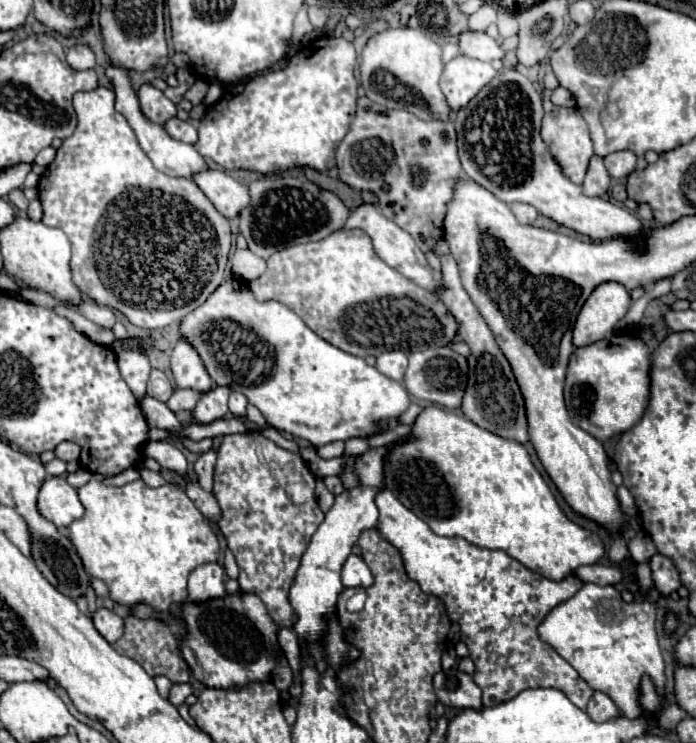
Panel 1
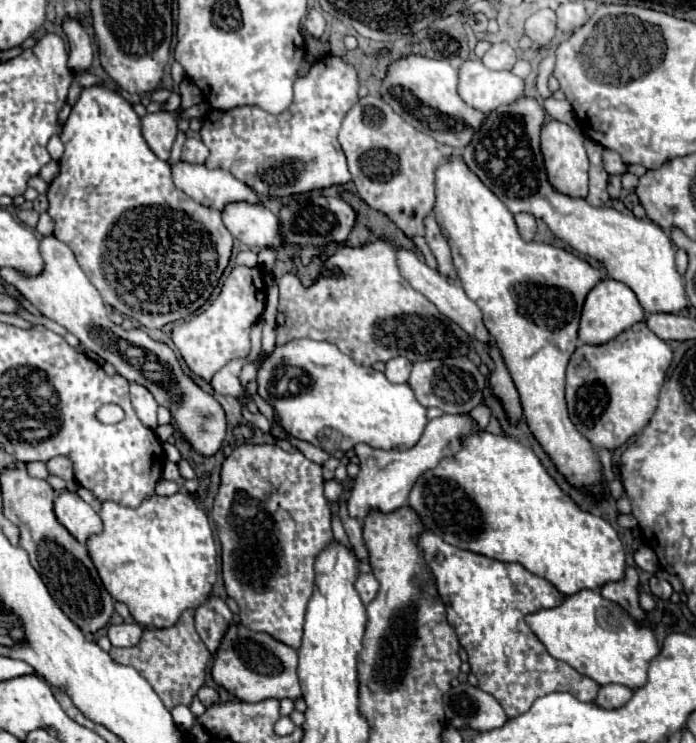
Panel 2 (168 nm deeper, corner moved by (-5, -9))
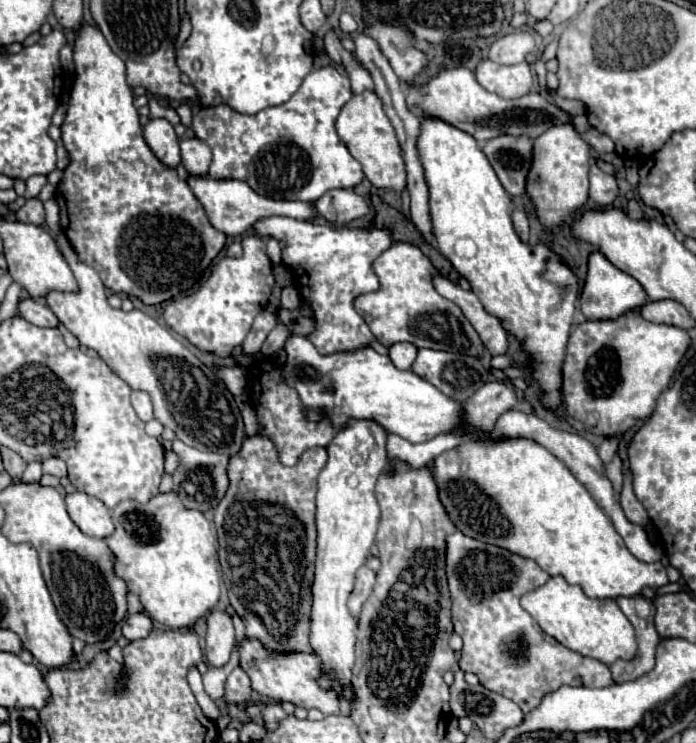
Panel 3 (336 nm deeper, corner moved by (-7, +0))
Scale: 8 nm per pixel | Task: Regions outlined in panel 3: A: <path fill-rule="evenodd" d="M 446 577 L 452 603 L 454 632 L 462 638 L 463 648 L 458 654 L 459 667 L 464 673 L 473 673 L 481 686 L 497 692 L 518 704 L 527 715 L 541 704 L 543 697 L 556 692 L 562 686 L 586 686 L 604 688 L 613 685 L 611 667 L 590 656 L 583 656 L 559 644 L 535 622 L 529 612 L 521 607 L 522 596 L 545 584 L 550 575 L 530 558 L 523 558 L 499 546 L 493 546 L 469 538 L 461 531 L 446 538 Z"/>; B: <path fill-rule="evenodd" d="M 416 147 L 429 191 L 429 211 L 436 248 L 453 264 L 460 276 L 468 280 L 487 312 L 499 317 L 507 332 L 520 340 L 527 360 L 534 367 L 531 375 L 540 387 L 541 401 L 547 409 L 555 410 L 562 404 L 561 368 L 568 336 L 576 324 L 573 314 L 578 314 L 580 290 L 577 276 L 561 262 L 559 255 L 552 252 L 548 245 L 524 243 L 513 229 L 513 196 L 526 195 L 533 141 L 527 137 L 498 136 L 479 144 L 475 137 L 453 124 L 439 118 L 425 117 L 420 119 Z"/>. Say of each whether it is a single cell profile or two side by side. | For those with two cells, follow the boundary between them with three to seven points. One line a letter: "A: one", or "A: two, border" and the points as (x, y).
A: one
B: two, border (479, 144), (481, 151), (488, 159), (501, 185), (512, 196)

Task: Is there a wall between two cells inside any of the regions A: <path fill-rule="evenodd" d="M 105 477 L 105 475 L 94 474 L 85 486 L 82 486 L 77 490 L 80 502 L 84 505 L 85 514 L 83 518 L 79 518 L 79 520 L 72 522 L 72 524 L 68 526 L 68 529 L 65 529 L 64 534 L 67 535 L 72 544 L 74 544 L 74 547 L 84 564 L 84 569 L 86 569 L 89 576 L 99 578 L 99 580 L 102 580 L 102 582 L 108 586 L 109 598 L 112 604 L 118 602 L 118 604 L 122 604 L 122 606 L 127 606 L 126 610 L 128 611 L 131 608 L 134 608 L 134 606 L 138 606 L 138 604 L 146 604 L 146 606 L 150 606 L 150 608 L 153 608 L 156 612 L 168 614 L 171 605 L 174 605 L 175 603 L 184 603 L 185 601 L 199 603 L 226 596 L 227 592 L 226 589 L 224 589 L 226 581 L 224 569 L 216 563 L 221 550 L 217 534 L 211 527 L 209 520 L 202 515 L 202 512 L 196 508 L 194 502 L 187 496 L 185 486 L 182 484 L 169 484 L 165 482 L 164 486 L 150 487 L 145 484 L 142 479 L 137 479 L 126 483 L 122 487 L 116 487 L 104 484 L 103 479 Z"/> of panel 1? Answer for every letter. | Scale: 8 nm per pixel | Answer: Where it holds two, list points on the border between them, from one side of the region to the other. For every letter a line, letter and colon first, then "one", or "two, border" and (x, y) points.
A: two, border (215, 563), (203, 563), (187, 577), (187, 600)

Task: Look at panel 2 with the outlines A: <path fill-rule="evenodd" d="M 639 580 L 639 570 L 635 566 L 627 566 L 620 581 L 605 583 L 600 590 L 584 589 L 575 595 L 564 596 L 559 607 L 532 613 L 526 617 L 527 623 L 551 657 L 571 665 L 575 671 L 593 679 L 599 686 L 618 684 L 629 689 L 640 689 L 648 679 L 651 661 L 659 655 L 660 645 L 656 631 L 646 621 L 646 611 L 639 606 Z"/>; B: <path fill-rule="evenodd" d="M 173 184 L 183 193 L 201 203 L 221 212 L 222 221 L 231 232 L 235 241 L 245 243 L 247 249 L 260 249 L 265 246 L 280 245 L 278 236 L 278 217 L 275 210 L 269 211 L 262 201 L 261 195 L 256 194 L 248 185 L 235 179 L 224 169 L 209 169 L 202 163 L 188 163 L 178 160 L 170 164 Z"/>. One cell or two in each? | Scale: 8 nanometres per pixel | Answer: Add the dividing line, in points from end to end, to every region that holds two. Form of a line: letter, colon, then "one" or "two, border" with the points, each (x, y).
A: two, border (600, 590), (599, 592), (603, 596), (620, 604), (635, 619), (645, 621)
B: two, border (261, 201), (228, 201), (221, 208), (221, 211)

